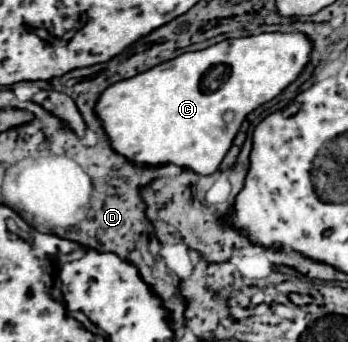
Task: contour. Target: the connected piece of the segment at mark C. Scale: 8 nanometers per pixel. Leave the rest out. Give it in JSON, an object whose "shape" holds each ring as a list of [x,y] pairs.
{"shape":[[[260,33],[242,39],[226,39],[194,53],[182,53],[176,59],[160,63],[132,79],[110,85],[96,103],[96,115],[102,119],[112,139],[112,149],[132,163],[140,165],[178,165],[200,175],[214,173],[248,113],[278,97],[308,65],[314,49],[306,33]]]}

